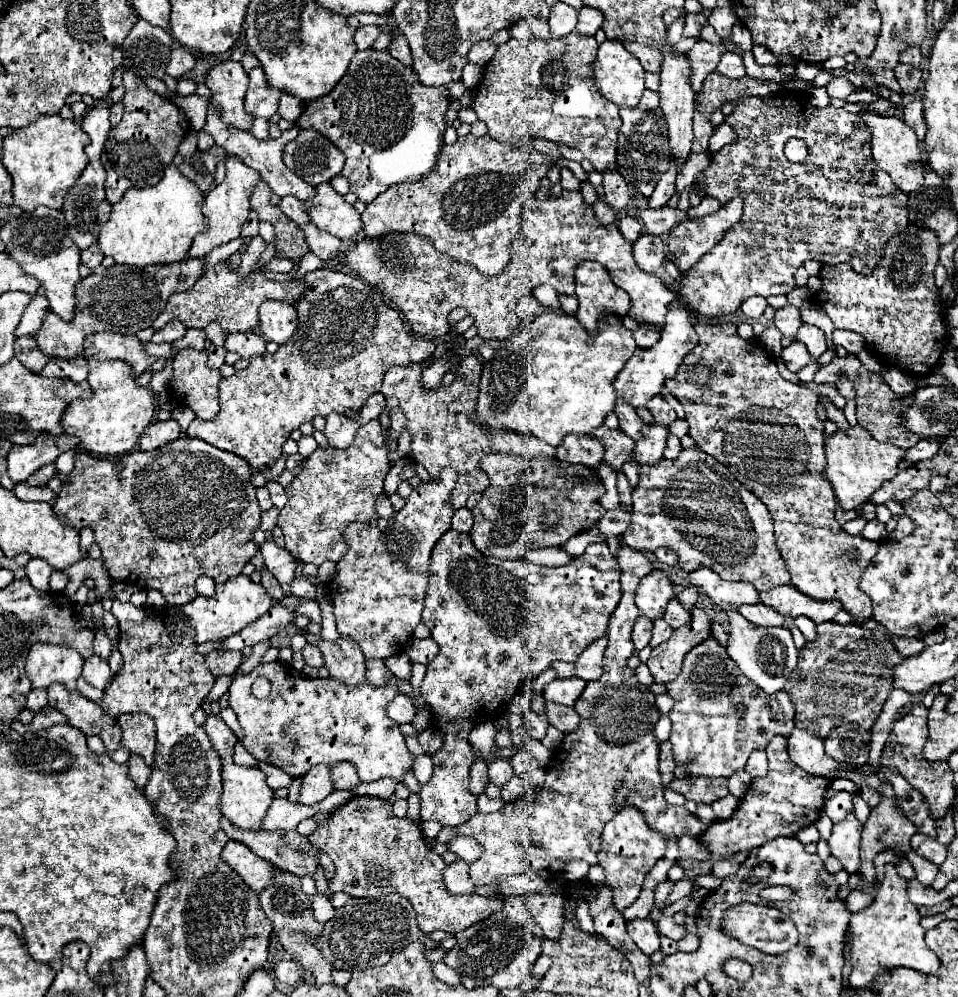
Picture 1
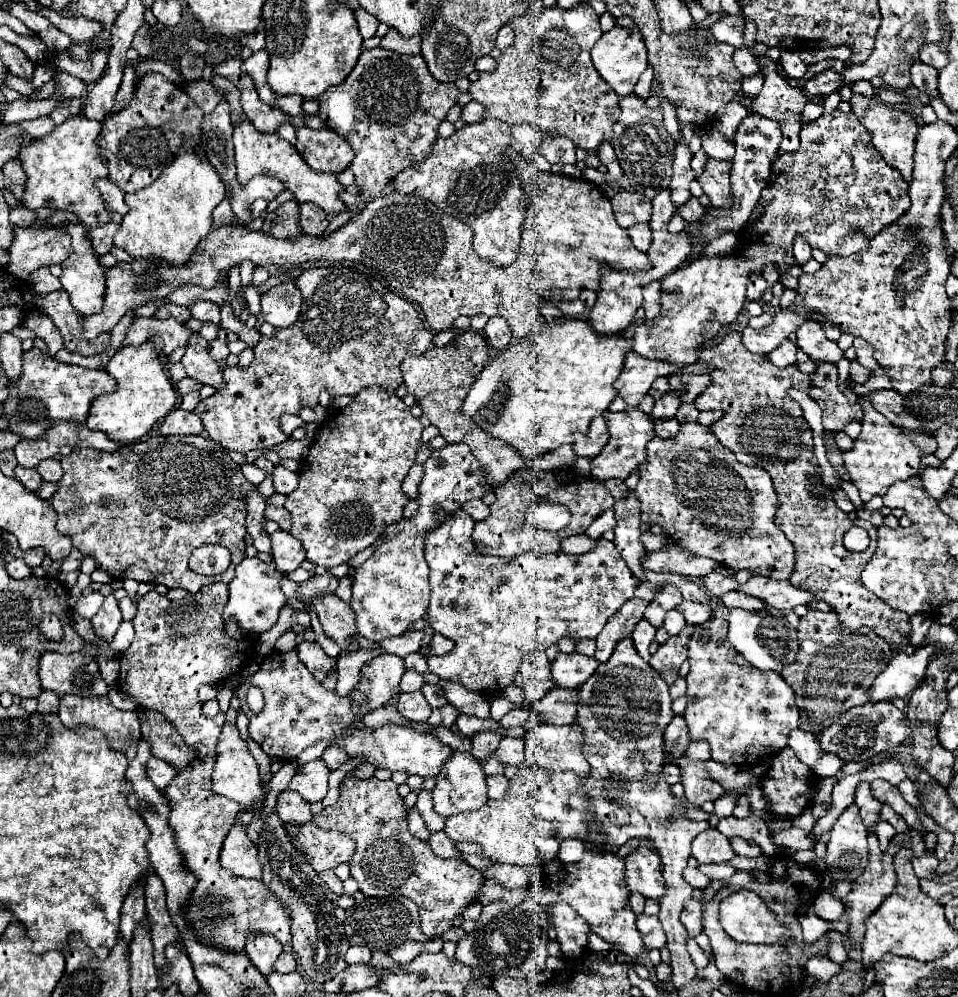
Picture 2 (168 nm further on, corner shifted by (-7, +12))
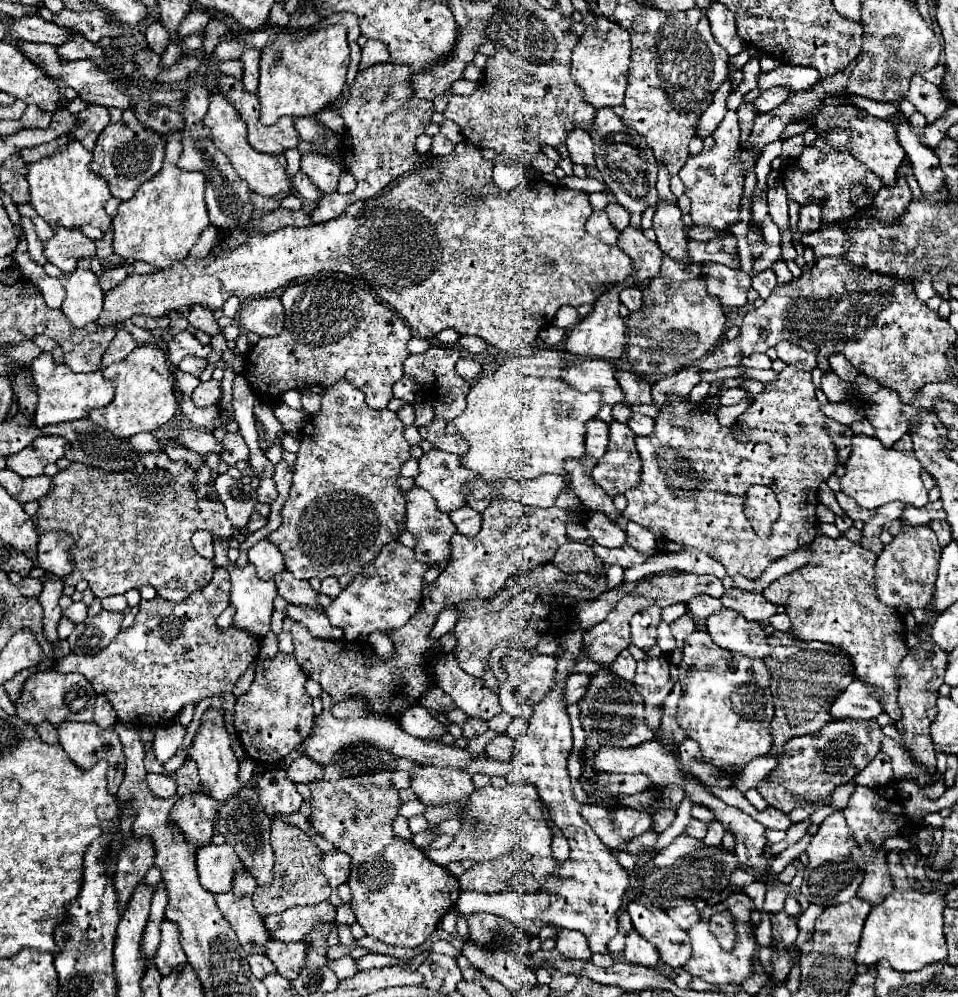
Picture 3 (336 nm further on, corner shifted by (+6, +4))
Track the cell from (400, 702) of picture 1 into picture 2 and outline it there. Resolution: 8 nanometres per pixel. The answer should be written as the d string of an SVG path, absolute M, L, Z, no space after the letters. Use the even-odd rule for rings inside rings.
M414 691L414 693L402 693L400 701L398 701L398 711L408 719L408 721L420 721L426 723L432 707L430 703L424 699L422 691Z

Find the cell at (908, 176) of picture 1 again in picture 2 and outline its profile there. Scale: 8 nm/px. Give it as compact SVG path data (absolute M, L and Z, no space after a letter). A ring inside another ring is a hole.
M852 95L850 99L850 107L854 111L854 115L860 119L860 123L872 133L872 141L874 147L880 151L880 155L884 157L884 161L898 169L902 173L902 177L910 183L912 181L912 165L914 165L914 143L916 143L916 135L918 135L918 123L902 109L894 107L894 105L886 105L882 101L868 99L864 95Z

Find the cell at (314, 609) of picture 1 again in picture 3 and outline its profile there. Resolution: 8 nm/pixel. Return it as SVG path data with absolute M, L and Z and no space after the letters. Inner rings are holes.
M327 577L327 579L321 581L321 589L319 589L319 593L329 595L329 597L335 597L335 595L341 593L341 585L339 585L339 581L337 581L335 577Z

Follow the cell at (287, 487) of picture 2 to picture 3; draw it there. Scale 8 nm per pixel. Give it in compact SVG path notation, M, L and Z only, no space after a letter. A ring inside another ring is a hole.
M269 477L261 479L261 485L257 487L257 495L259 495L261 503L273 503L277 499L277 495L279 495L277 489L275 489L273 479L269 479Z

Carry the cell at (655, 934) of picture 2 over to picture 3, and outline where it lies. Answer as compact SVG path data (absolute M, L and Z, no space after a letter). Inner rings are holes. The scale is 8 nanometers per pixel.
M635 929L627 933L627 945L625 945L623 953L629 963L637 963L637 965L645 965L645 967L655 967L659 963L657 947L653 947L653 943L649 943Z

